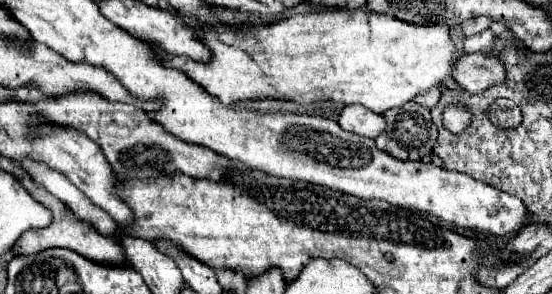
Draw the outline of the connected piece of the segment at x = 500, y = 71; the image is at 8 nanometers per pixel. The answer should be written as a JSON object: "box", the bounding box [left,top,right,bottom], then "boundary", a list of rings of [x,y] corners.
{"box":[452,52,504,94],"boundary":[[[484,52],[464,54],[456,62],[452,78],[468,92],[478,94],[490,84],[500,84],[504,80],[504,66]]]}

